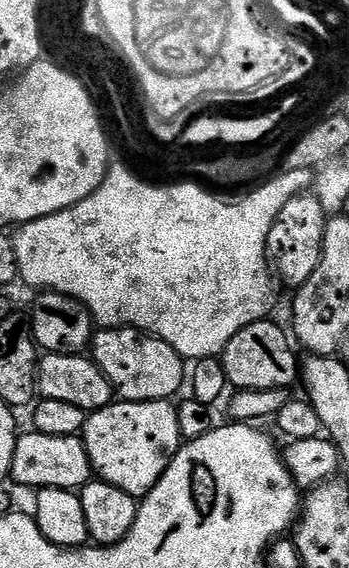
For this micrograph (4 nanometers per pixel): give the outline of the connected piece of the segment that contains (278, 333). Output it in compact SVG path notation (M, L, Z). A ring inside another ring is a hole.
M267 319L244 327L227 343L225 351L221 353L220 360L226 372L226 380L235 390L289 390L290 384L299 380L300 357L294 354L295 346L288 333L286 338L285 331L280 326L273 325L272 322L273 320Z

